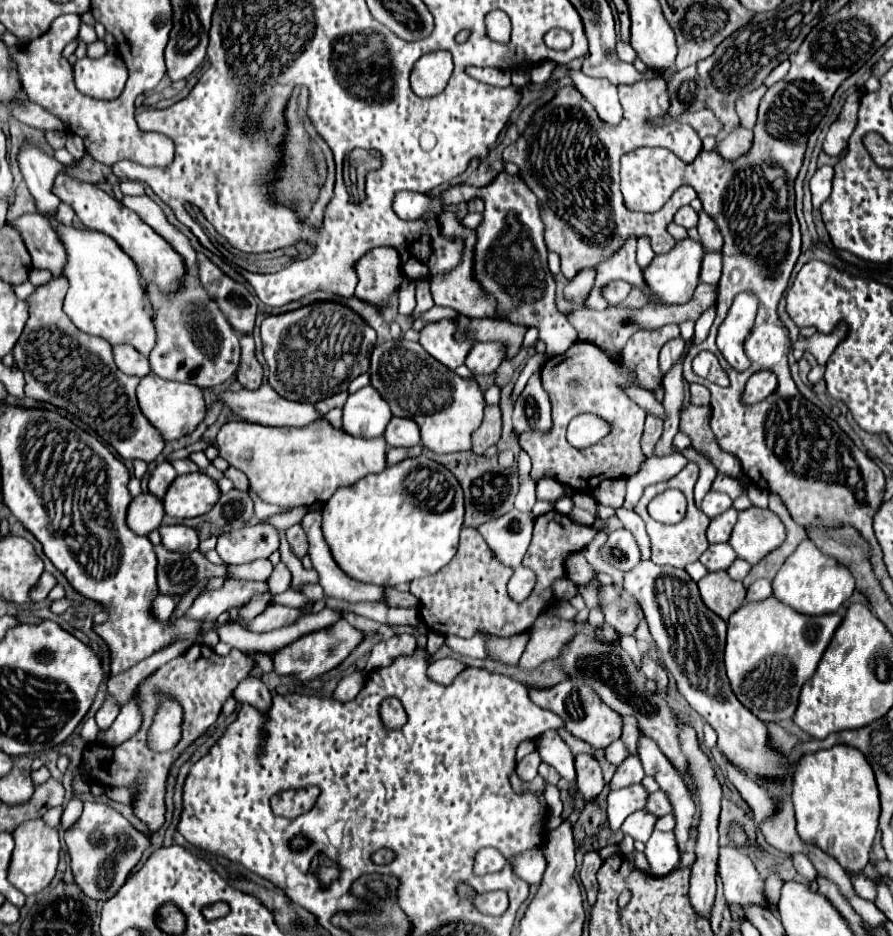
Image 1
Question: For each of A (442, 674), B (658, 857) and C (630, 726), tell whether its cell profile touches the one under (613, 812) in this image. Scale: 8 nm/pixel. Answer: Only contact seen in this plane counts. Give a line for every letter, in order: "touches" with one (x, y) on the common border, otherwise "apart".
A: apart
B: apart
C: apart

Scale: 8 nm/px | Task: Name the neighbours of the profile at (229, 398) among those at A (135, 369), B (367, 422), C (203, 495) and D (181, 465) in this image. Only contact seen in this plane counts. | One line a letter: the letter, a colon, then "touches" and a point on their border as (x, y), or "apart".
A: apart
B: touches (341, 418)
C: apart
D: apart

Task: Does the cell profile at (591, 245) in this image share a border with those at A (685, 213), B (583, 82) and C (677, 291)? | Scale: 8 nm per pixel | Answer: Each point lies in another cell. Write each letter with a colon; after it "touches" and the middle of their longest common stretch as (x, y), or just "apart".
A: touches (678, 209)
B: touches (596, 110)
C: touches (666, 252)

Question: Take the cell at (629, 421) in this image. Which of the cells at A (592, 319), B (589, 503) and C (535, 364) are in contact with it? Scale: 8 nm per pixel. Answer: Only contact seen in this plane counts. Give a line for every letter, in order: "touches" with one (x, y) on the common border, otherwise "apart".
A: touches (626, 341)
B: touches (584, 491)
C: touches (543, 365)

